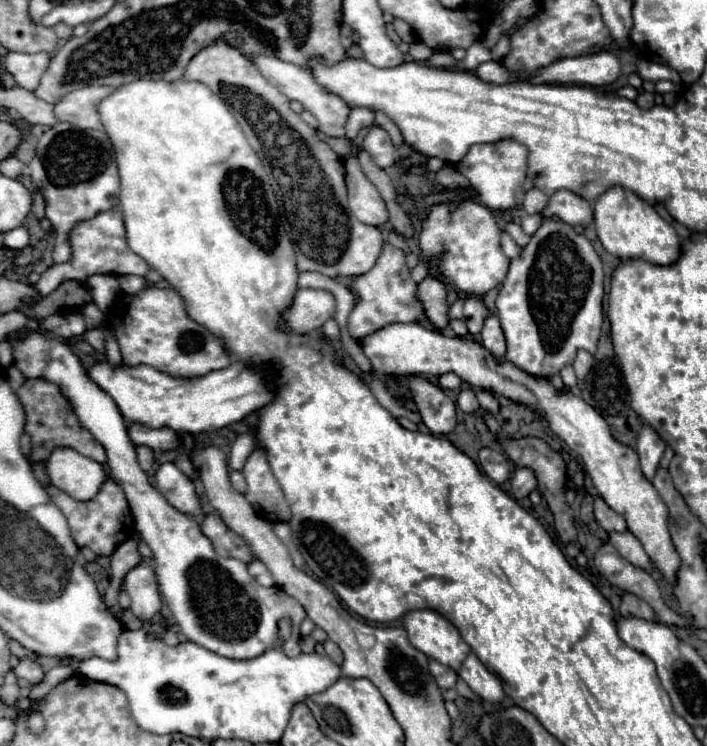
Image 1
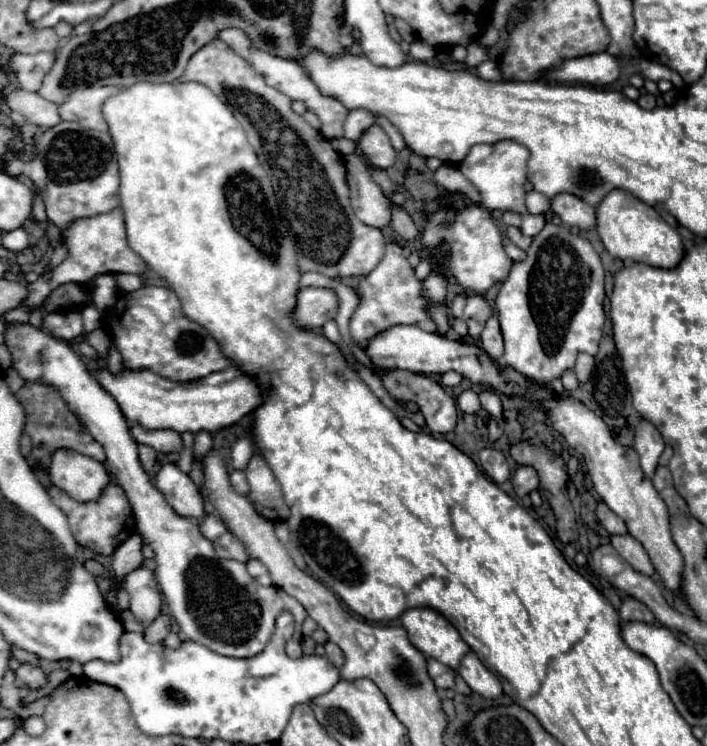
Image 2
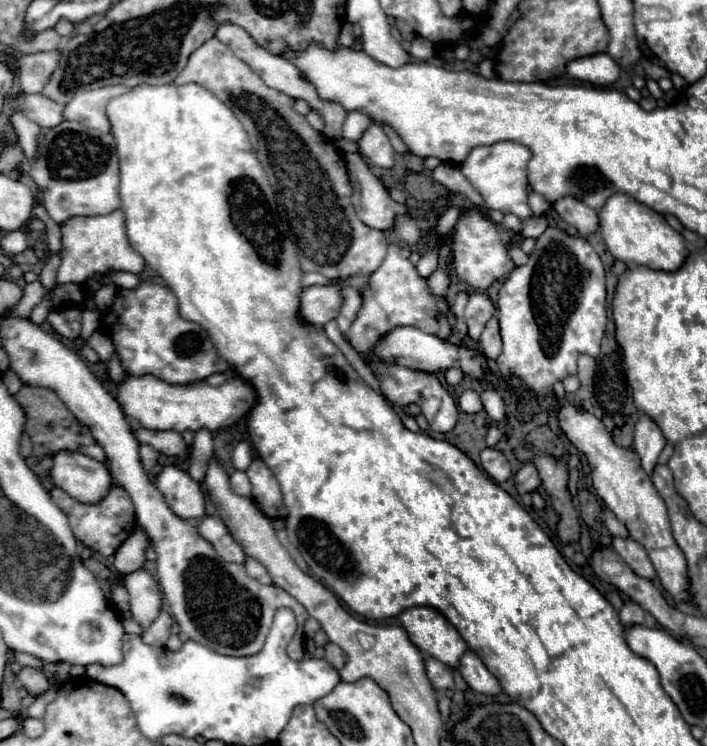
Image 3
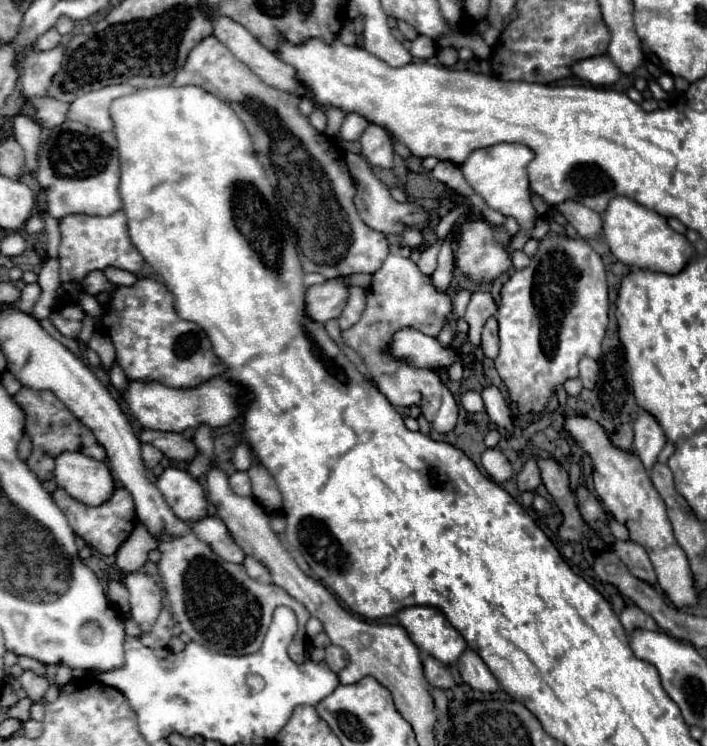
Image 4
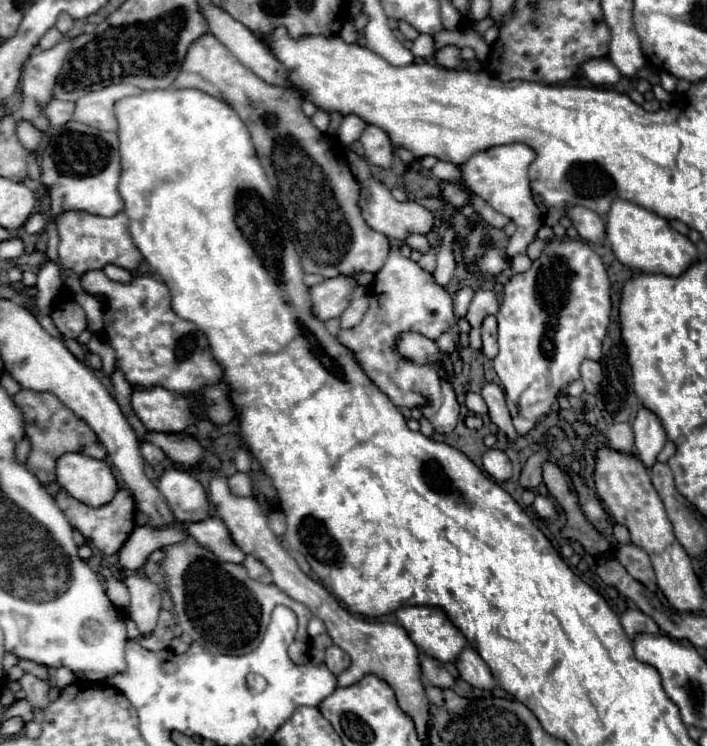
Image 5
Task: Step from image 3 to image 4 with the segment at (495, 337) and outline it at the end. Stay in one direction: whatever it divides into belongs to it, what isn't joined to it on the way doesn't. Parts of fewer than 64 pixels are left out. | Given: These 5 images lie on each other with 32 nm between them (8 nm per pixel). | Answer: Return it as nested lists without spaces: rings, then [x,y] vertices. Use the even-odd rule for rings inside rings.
[[[488,318],[488,322],[484,324],[484,330],[482,330],[482,350],[488,358],[496,358],[498,352],[500,352],[500,338],[498,338],[498,324],[496,324],[496,318]]]

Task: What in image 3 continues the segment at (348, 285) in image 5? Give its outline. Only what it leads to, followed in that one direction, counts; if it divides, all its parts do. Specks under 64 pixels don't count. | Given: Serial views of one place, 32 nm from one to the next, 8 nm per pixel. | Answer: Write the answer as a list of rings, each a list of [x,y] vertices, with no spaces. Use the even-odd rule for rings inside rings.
[[[334,284],[328,286],[312,286],[304,288],[300,294],[300,310],[298,318],[304,324],[324,326],[328,320],[334,320],[340,312],[340,290]]]

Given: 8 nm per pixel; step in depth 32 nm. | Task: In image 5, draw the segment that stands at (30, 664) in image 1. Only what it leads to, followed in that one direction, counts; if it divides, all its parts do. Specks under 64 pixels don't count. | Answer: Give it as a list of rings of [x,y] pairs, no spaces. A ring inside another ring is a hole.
[[[24,674],[18,682],[20,682],[20,686],[22,686],[24,694],[26,694],[26,700],[28,700],[32,706],[40,706],[40,708],[46,708],[46,706],[48,706],[46,694],[48,694],[50,684],[48,684],[46,680],[36,678],[34,674]]]

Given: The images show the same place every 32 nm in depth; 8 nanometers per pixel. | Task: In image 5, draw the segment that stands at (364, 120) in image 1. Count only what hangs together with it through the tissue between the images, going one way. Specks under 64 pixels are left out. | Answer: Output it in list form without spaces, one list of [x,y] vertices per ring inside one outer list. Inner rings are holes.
[[[348,114],[348,116],[344,116],[344,120],[342,120],[340,128],[338,128],[338,140],[340,140],[342,144],[352,144],[354,140],[360,138],[360,134],[364,132],[366,126],[368,126],[368,124],[366,124],[360,116]]]

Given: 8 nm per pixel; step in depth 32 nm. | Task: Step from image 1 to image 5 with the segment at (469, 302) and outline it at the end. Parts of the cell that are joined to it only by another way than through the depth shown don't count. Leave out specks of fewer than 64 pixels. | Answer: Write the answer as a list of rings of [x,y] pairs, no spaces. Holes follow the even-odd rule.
[[[478,290],[470,302],[466,320],[470,322],[470,346],[474,350],[482,348],[480,342],[480,330],[482,330],[482,322],[486,320],[486,316],[496,314],[498,312],[498,300],[494,296],[494,292],[490,290]]]

